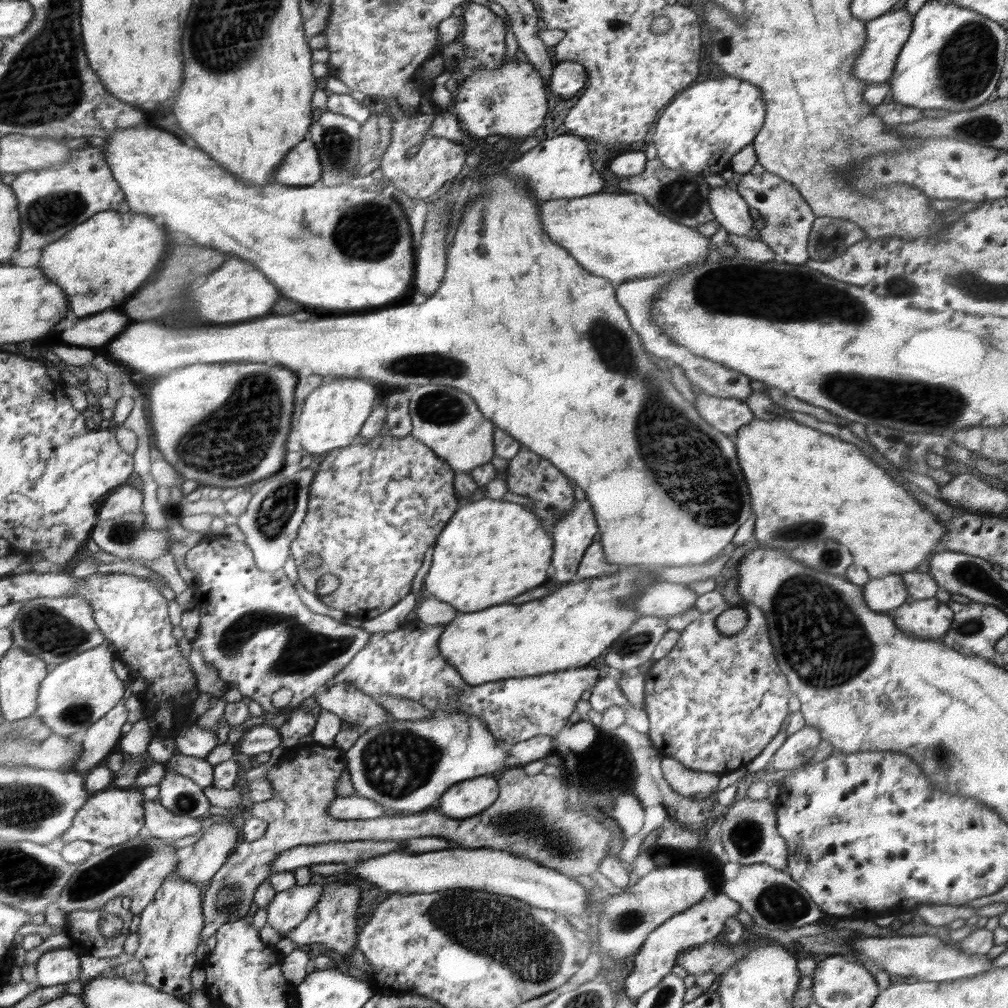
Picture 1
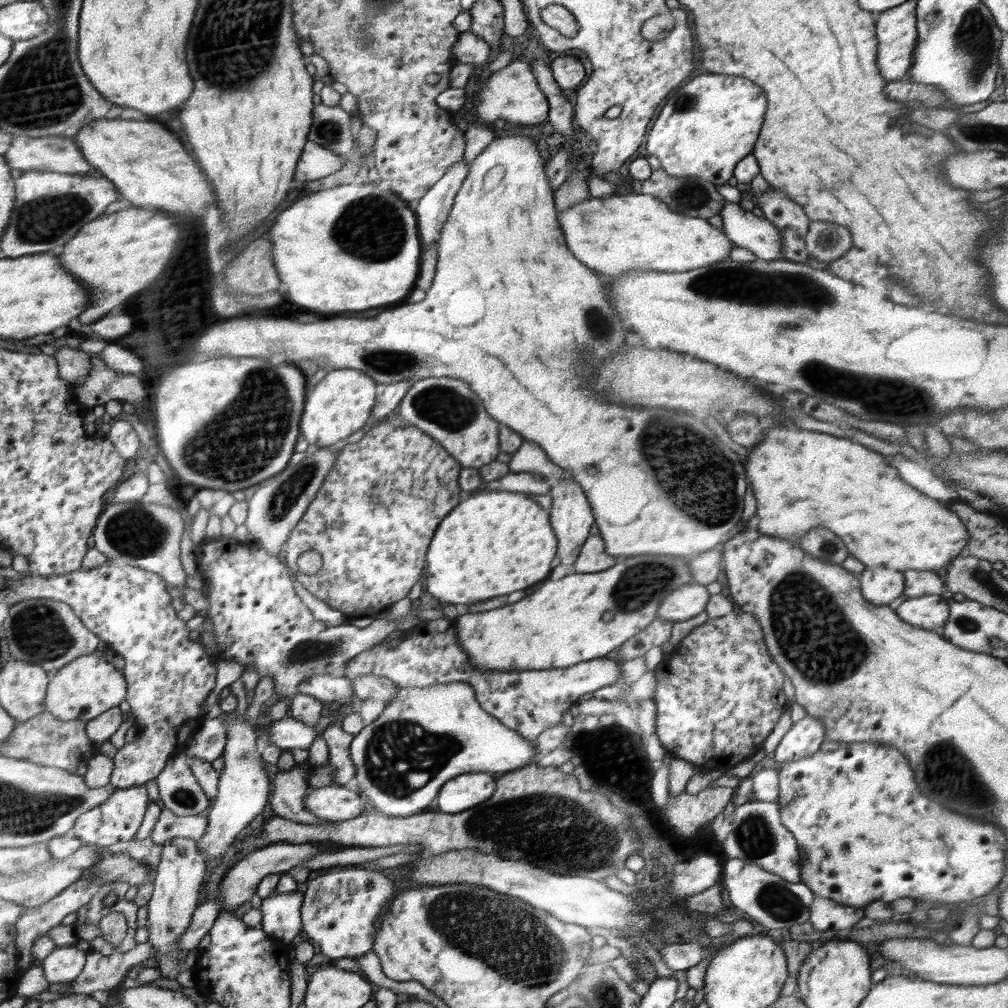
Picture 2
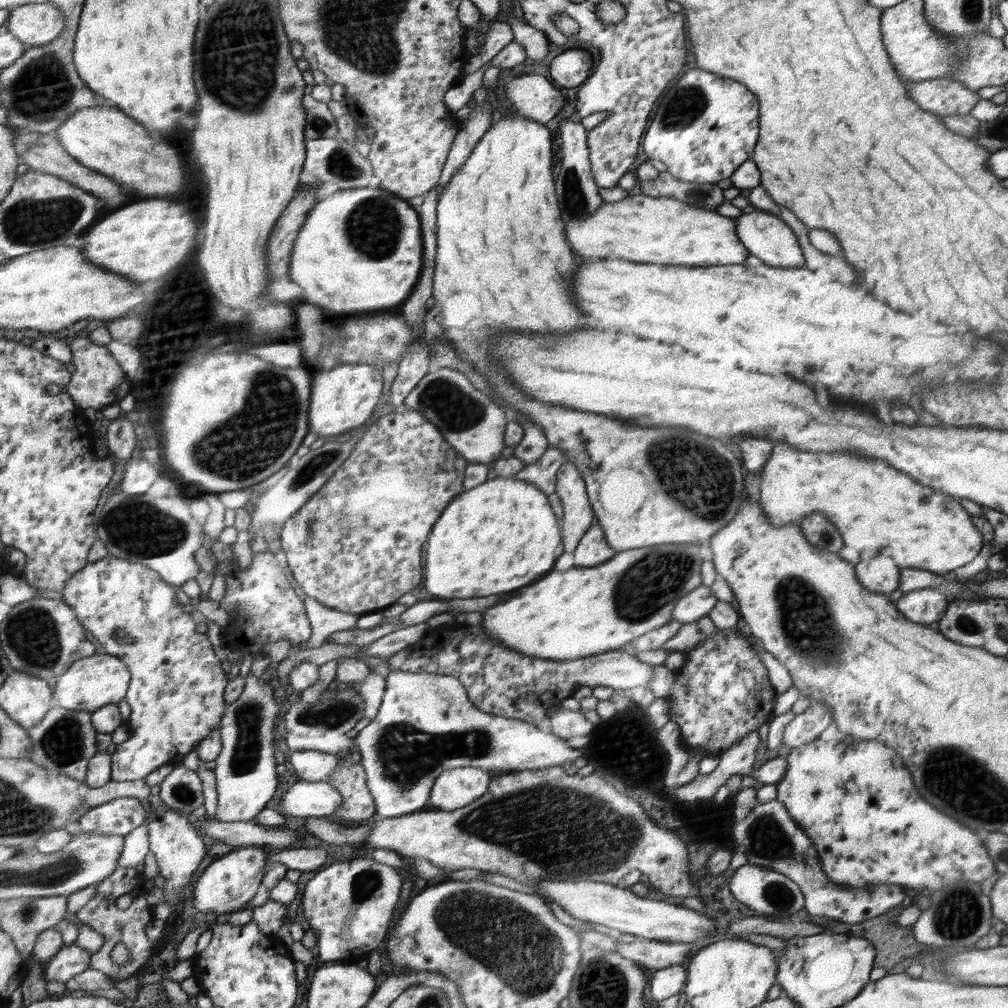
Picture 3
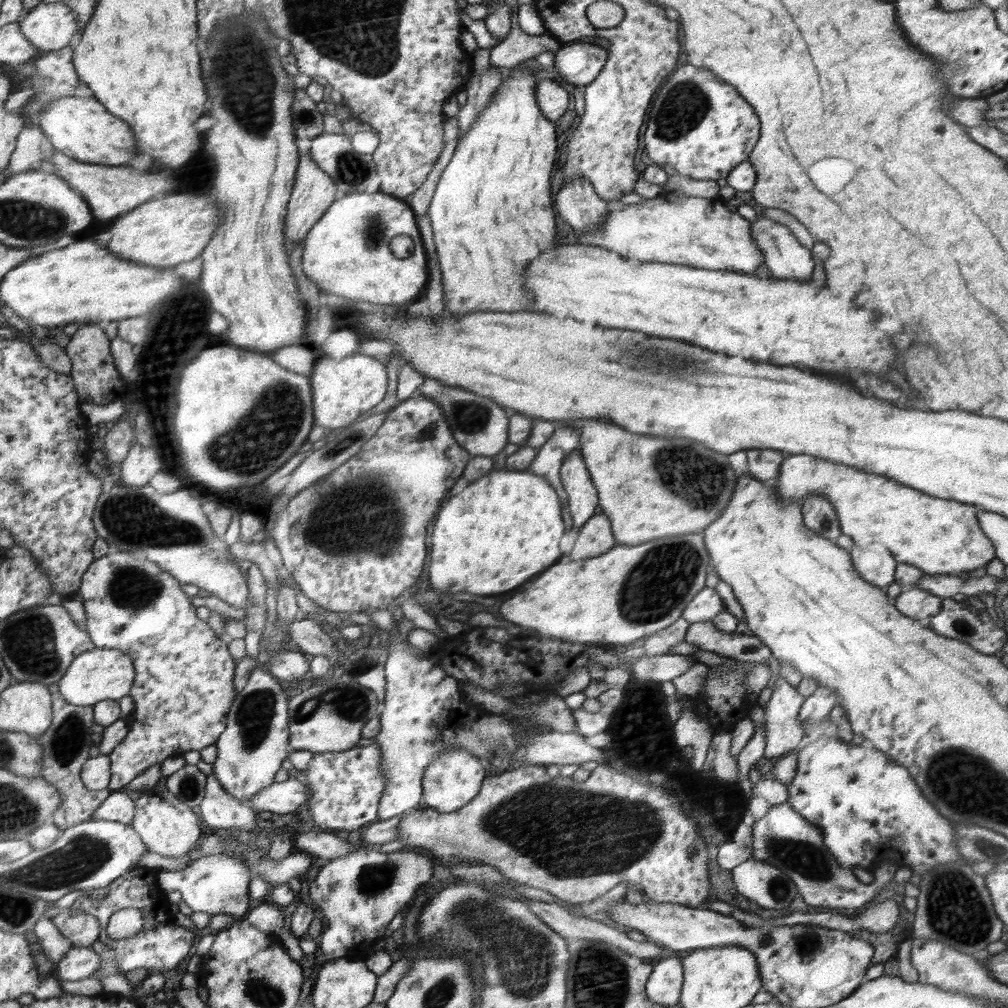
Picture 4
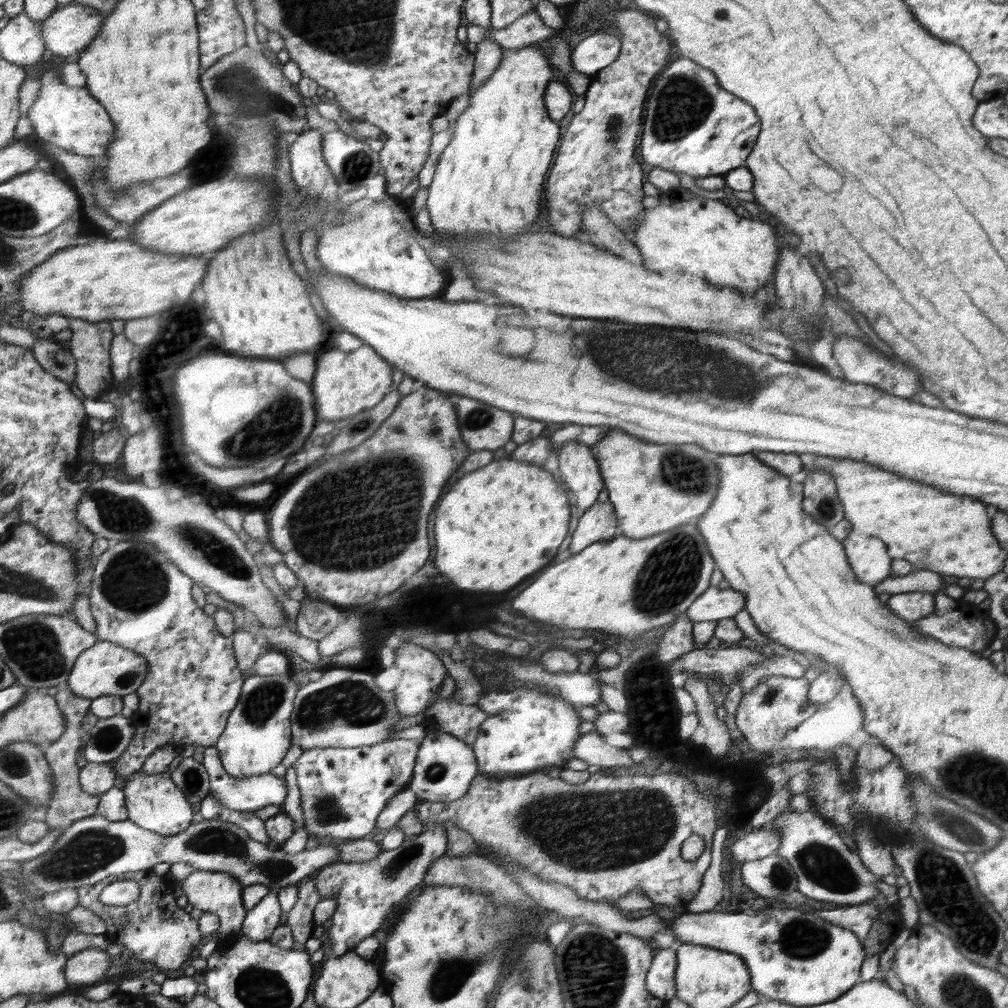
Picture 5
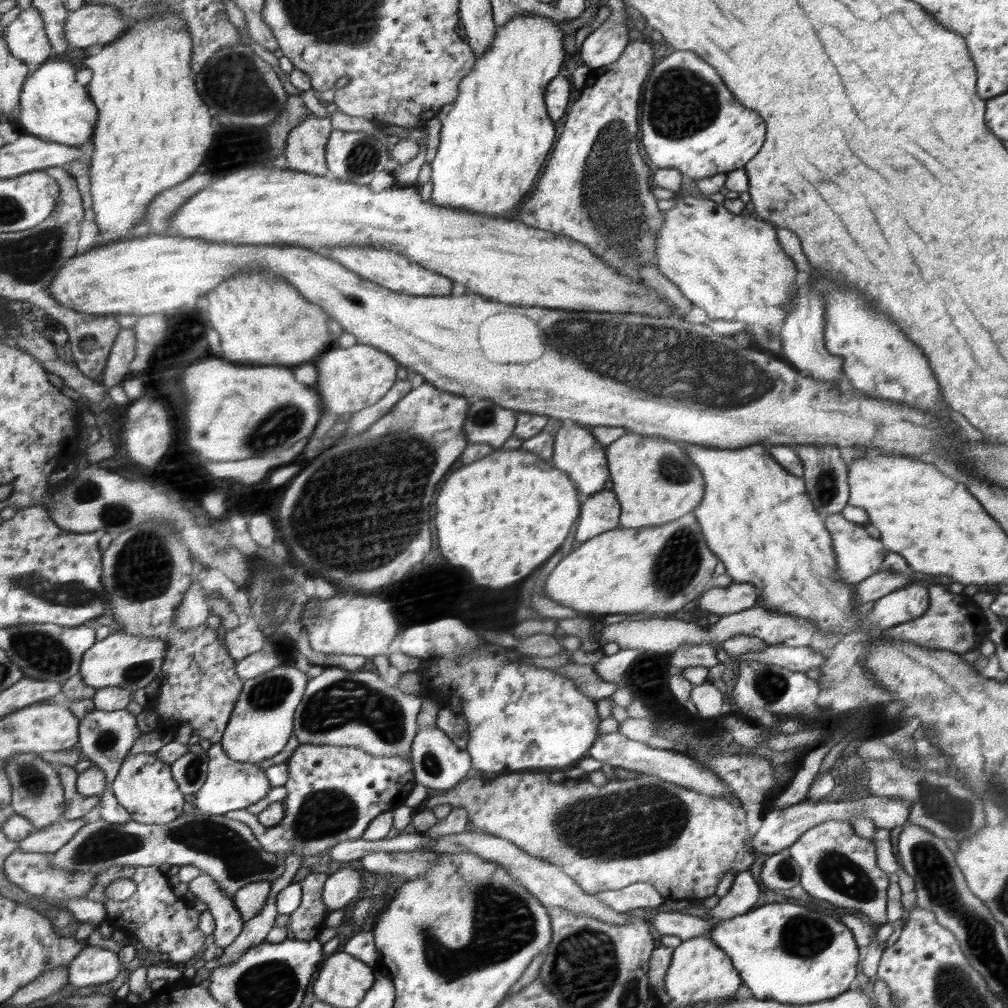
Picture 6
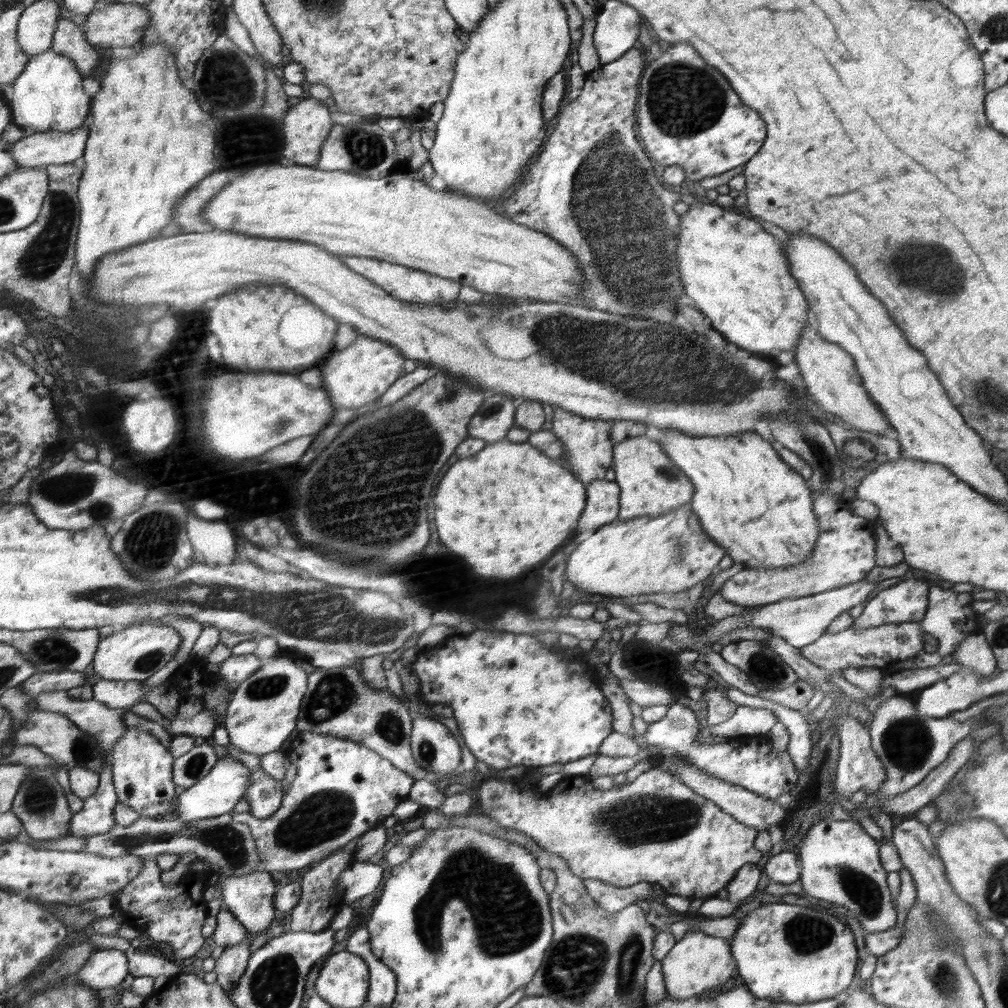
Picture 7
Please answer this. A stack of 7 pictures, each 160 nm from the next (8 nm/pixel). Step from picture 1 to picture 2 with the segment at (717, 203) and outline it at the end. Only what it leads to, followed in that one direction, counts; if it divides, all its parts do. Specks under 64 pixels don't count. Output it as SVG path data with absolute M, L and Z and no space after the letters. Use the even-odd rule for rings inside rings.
M725 202L719 210L724 224L724 235L737 247L747 248L758 259L772 261L782 259L782 235L776 226L743 209L739 203Z

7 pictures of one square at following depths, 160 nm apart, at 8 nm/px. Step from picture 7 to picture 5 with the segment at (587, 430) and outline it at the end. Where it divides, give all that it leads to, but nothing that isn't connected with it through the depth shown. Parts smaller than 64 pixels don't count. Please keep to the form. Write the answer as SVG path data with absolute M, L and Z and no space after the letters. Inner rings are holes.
M567 442L556 456L554 468L576 499L571 530L574 532L576 522L591 509L604 486L593 446Z

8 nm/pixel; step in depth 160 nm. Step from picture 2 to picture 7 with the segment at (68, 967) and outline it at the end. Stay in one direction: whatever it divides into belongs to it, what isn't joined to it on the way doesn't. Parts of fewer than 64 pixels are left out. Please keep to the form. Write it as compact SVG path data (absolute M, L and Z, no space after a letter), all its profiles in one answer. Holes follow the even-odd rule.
M116 949L96 951L77 972L79 980L88 987L99 990L122 984L130 973L126 952Z

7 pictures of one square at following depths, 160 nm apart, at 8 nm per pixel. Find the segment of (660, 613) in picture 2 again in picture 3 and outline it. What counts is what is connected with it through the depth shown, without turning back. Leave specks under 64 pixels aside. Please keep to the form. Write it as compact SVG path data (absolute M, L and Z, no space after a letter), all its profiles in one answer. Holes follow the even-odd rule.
M700 585L698 589L685 594L672 609L672 618L683 624L696 622L716 606L716 596L712 595L710 587Z

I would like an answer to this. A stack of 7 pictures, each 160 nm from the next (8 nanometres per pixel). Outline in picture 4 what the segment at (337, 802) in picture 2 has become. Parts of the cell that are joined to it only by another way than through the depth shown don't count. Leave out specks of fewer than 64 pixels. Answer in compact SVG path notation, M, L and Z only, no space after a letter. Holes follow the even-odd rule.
M291 777L284 782L266 787L247 803L257 812L269 810L273 813L288 814L308 804L311 793L302 777Z

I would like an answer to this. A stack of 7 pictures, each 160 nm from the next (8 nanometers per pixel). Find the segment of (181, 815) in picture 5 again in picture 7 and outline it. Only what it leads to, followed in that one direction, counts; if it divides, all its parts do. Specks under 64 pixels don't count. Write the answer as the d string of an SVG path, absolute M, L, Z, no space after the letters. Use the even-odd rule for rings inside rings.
M140 727L126 728L111 755L113 786L118 802L132 807L141 817L158 819L158 816L168 814L172 800L176 798L176 786L172 782L174 757L150 732Z

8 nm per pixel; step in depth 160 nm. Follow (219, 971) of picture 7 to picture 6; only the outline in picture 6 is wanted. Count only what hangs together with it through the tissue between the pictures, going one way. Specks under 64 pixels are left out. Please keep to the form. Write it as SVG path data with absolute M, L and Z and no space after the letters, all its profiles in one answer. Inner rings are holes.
M288 876L277 878L271 883L271 891L266 899L266 904L258 911L256 916L244 923L237 939L223 949L222 958L220 958L222 964L230 964L238 960L248 947L252 948L266 940L266 935L271 928L274 928L274 920L279 914L276 906L277 894L290 883L292 883L292 878L288 878Z

